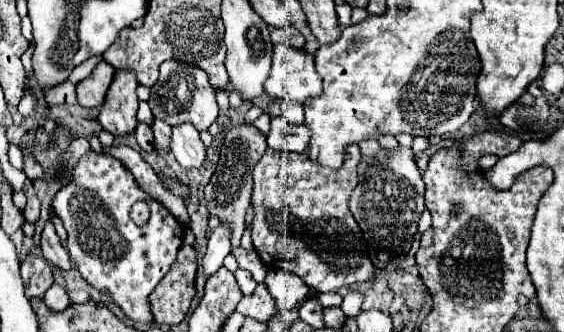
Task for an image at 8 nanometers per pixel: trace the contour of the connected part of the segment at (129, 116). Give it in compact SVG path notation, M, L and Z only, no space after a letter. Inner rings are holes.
M131 70L115 72L97 122L113 136L127 136L137 126L137 78Z

